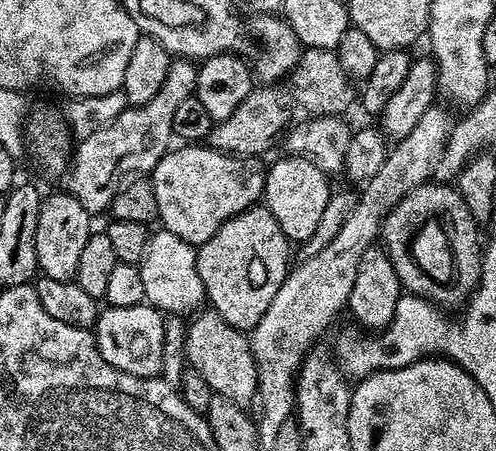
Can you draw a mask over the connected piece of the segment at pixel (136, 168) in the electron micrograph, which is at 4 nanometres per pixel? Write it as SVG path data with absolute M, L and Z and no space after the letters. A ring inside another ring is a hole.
M173 57L170 68L166 72L166 81L163 82L162 88L158 88L158 96L154 96L154 100L146 100L146 104L141 106L128 106L121 109L114 121L107 126L100 126L93 134L79 139L66 171L66 179L68 178L66 190L67 193L76 197L82 204L82 208L88 210L89 215L97 216L96 214L102 213L103 210L105 213L111 207L114 196L120 190L125 179L129 176L147 175L158 164L158 160L162 160L162 156L168 153L174 142L171 128L174 121L174 112L181 107L182 100L195 95L197 69L198 66L195 61Z

